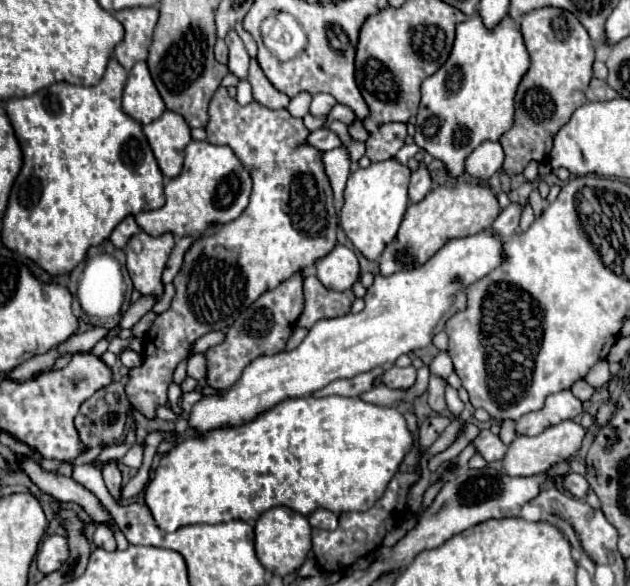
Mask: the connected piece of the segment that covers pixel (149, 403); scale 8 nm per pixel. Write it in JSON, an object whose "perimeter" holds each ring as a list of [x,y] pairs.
{"perimeter":[[[220,86],[210,100],[208,106],[208,124],[206,134],[210,144],[226,144],[234,150],[234,154],[242,160],[246,170],[252,176],[254,188],[250,196],[250,204],[246,210],[232,222],[214,226],[210,232],[198,236],[184,256],[184,264],[174,278],[176,294],[166,312],[156,316],[144,340],[144,360],[142,366],[130,370],[130,380],[126,384],[126,396],[130,404],[142,412],[146,418],[156,416],[156,408],[168,404],[168,384],[172,382],[174,368],[178,362],[186,360],[190,354],[190,346],[202,334],[212,330],[226,332],[230,322],[238,318],[246,306],[250,306],[258,296],[266,290],[272,290],[298,270],[306,270],[316,264],[318,258],[324,258],[336,246],[336,230],[338,230],[338,214],[334,210],[332,188],[328,176],[324,174],[322,152],[314,146],[306,144],[310,130],[304,126],[302,118],[290,116],[286,108],[272,110],[256,100],[246,106],[240,106],[234,98],[228,96],[226,88]]]}

